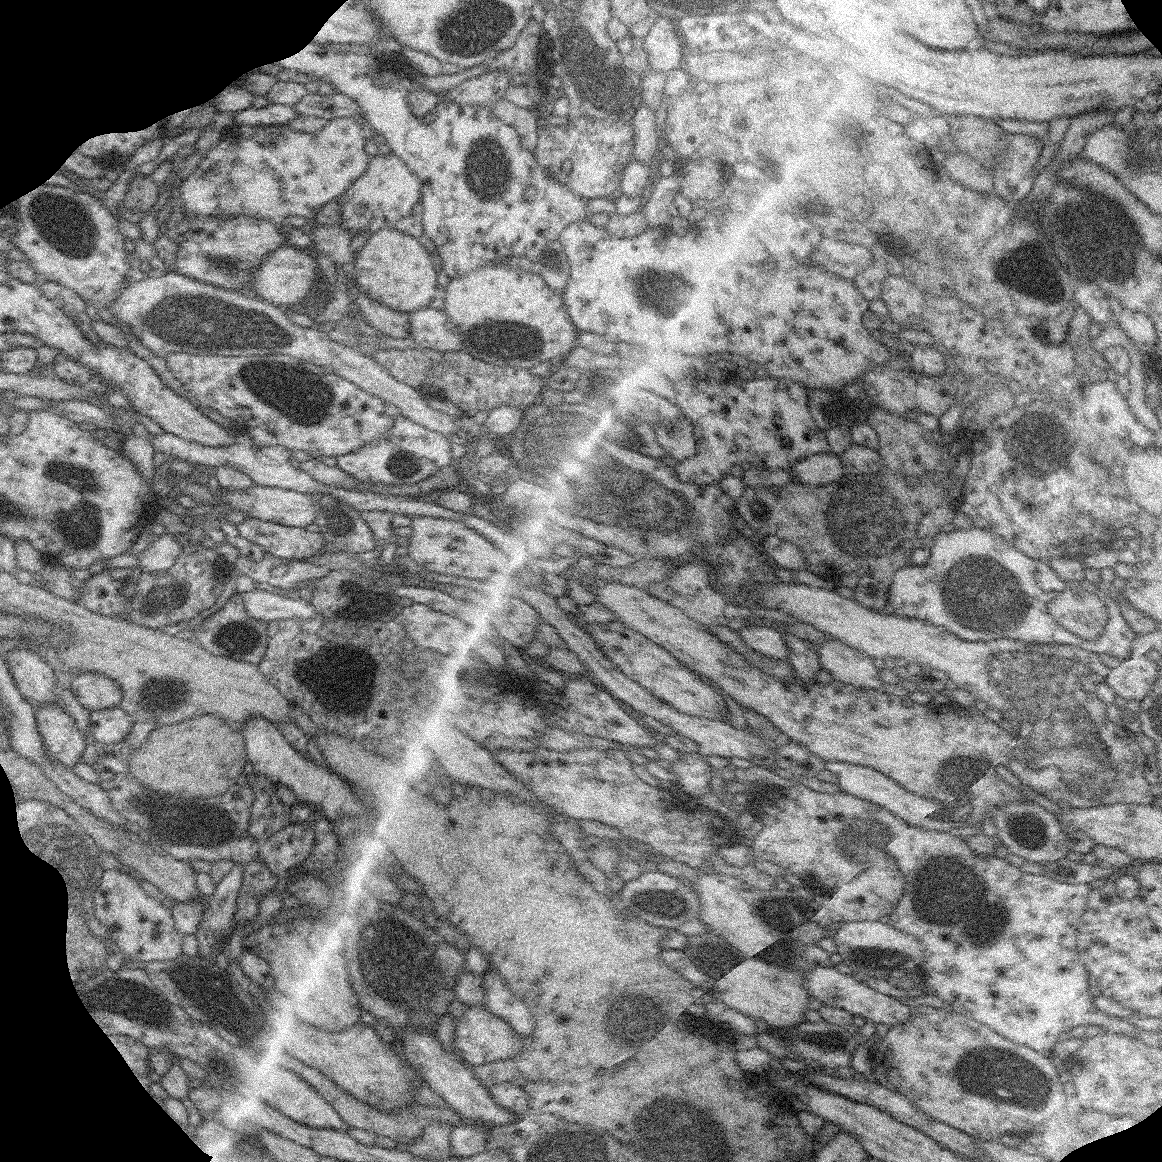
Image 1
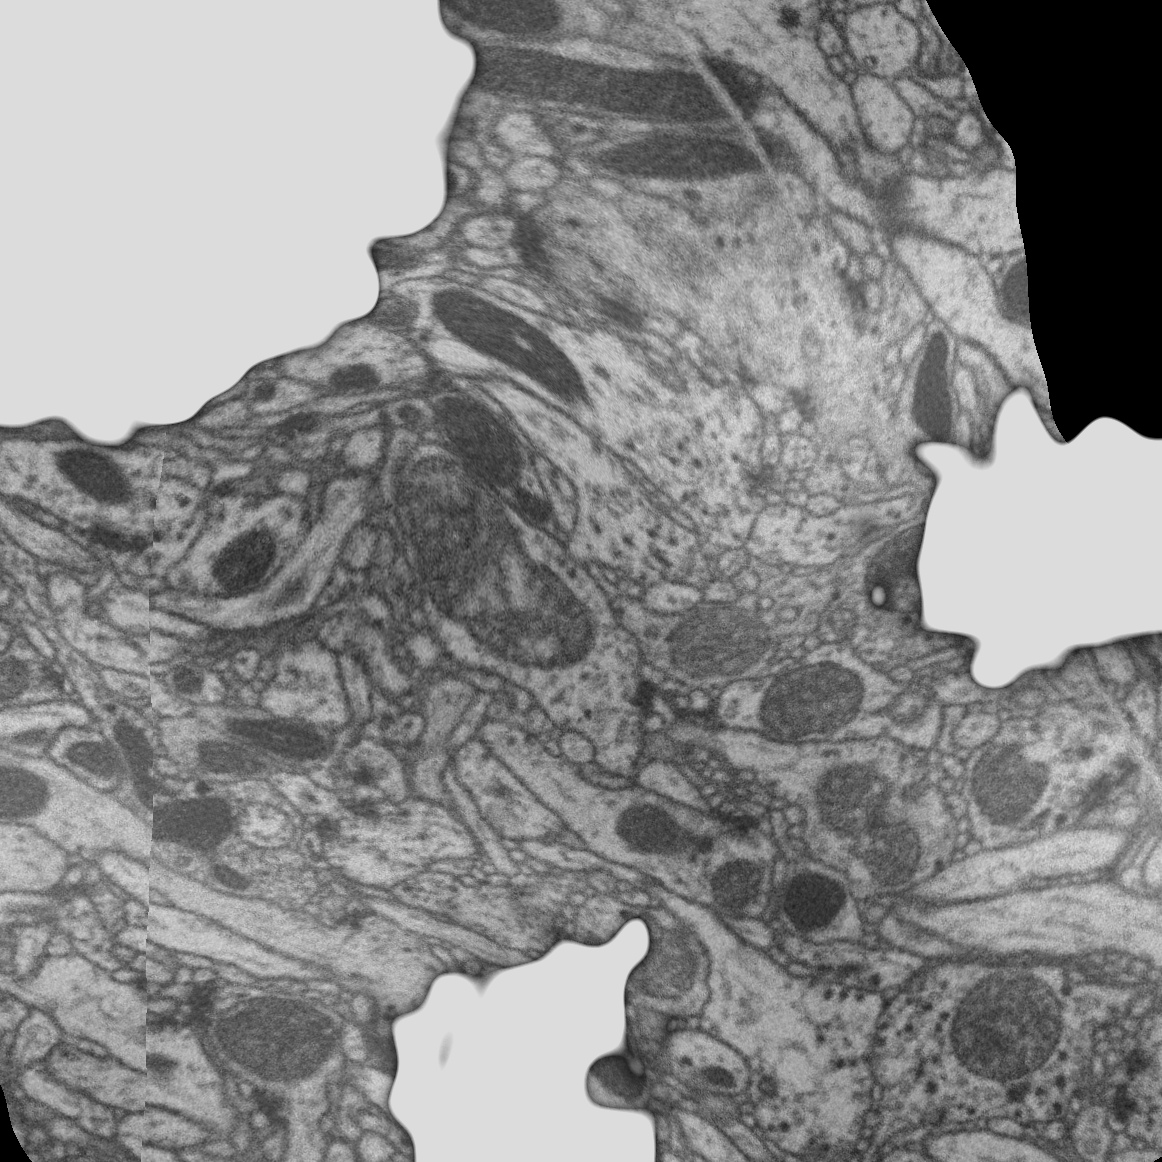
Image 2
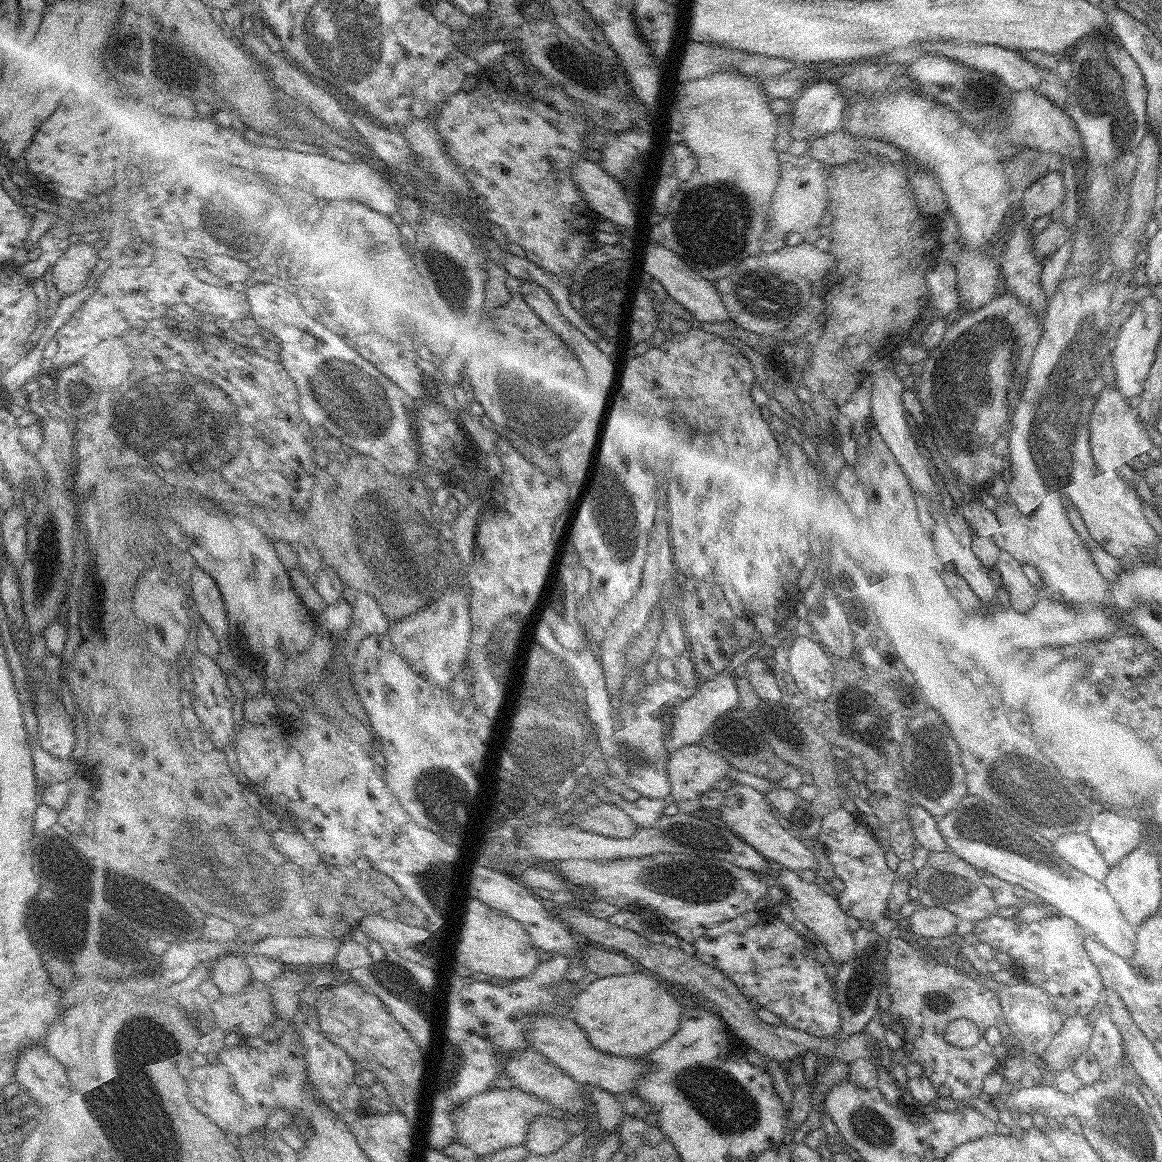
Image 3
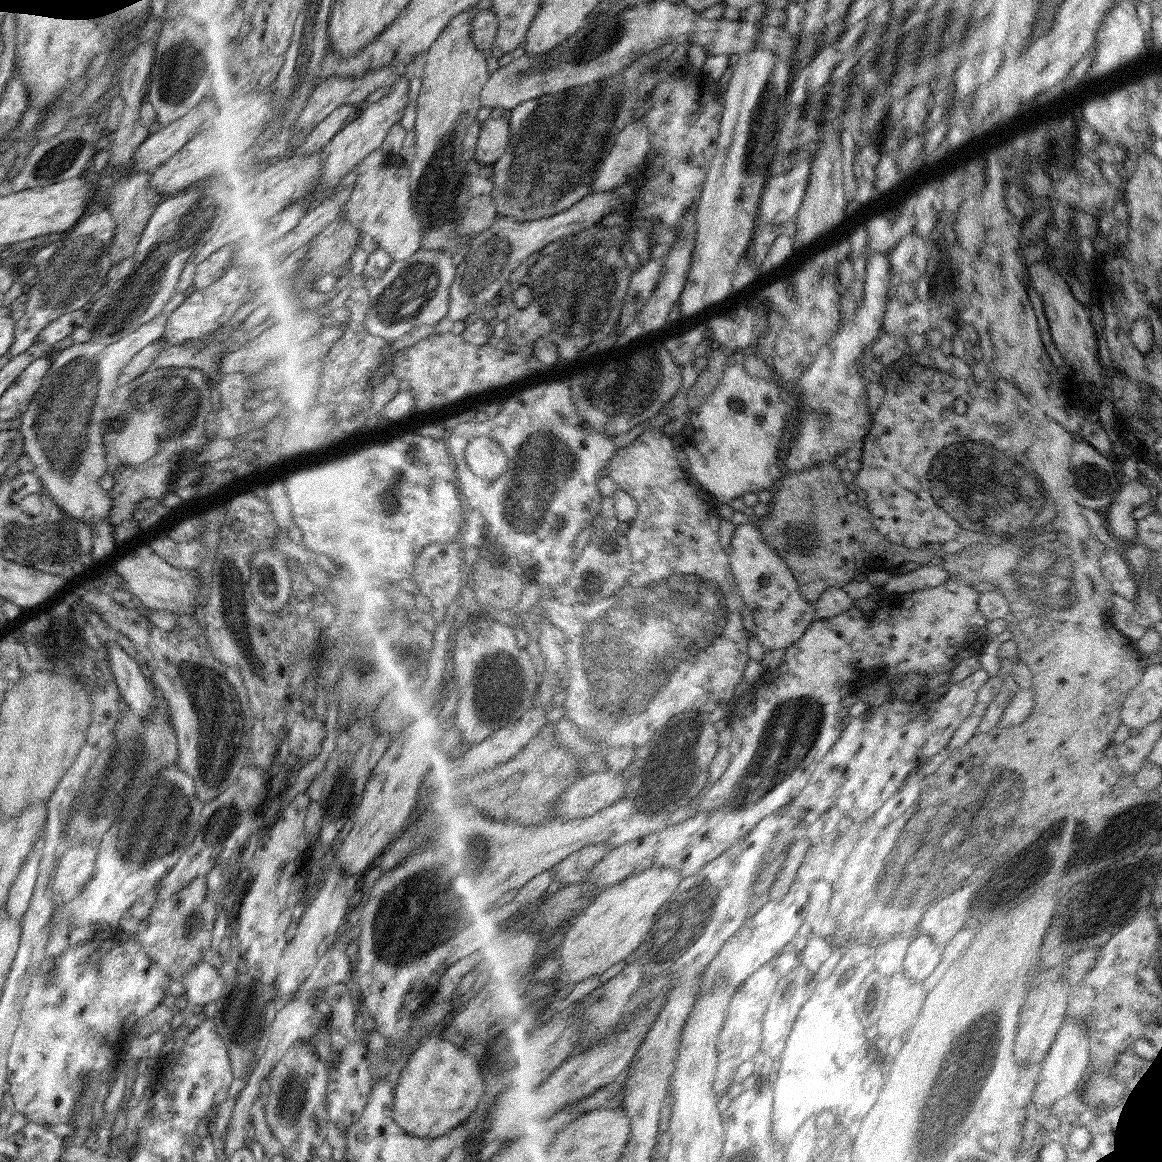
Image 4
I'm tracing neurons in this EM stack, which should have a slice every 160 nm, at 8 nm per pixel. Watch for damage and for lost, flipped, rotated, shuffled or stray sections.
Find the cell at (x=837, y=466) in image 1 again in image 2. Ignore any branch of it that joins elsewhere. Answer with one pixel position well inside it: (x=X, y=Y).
(x=667, y=596)

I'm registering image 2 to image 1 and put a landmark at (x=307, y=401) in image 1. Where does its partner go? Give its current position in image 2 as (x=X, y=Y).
(x=123, y=487)

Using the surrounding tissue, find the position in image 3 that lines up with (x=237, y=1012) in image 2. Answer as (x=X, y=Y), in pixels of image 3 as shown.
(x=970, y=454)

